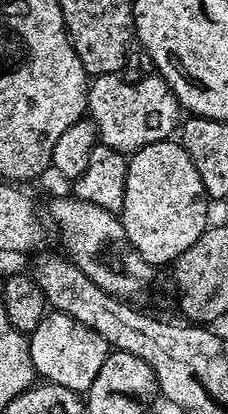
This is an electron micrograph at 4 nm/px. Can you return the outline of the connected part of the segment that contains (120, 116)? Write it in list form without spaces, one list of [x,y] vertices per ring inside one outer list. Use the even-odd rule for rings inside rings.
[[[121,74],[92,77],[87,116],[95,122],[100,143],[111,146],[111,150],[132,154],[148,144],[170,139],[178,131],[183,109],[169,83],[160,76],[150,74],[134,84],[125,78]]]

